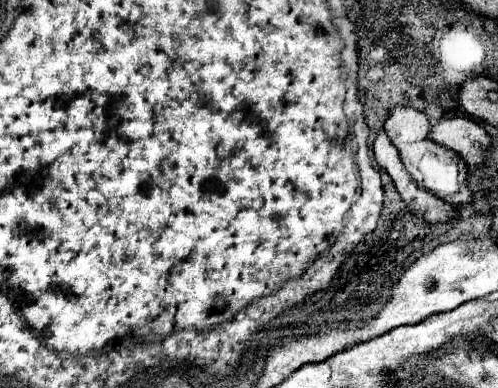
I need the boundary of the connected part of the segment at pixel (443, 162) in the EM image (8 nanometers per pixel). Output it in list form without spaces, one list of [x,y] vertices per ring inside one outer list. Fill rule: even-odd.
[[[393,108],[391,116],[385,122],[385,132],[387,132],[391,144],[399,150],[399,158],[401,158],[403,166],[407,168],[407,172],[413,176],[413,180],[421,188],[443,198],[443,196],[459,192],[457,174],[459,174],[461,158],[457,152],[433,142],[429,138],[429,128],[431,128],[431,122],[427,120],[427,116],[413,108]]]

